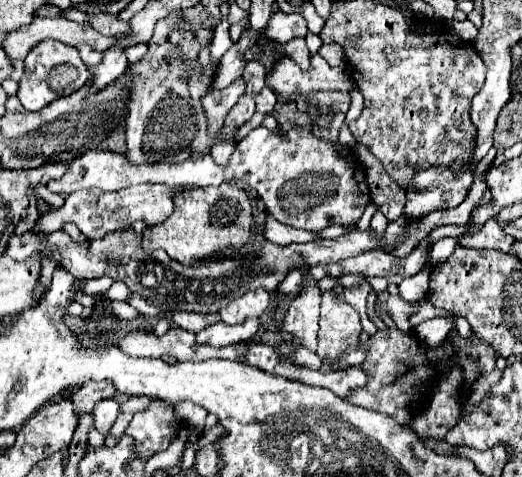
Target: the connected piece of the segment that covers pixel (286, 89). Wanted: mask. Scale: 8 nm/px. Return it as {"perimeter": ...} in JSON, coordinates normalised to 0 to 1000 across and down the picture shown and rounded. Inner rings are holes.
{"perimeter":[[[540,115],[536,128],[529,128],[529,145],[513,145],[510,153],[510,182],[517,182],[529,203],[540,212],[563,212],[567,203],[590,208],[602,191],[670,191],[674,187],[674,157],[663,140],[632,140],[613,115],[594,115],[594,145],[575,145],[571,132],[556,115]]]}

